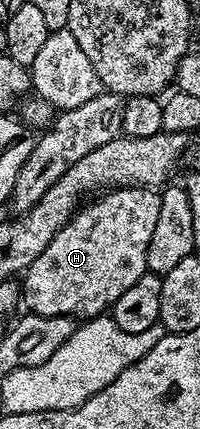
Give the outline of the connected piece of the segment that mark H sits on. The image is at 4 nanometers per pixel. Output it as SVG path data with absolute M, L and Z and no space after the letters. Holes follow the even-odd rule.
M124 187L121 194L108 198L112 199L107 207L84 206L74 212L53 241L49 241L45 253L41 253L22 276L22 306L32 315L69 315L79 321L104 314L125 289L148 274L149 241L161 214L159 196L160 192L150 187ZM135 223L139 223L139 239L115 239L129 234Z

